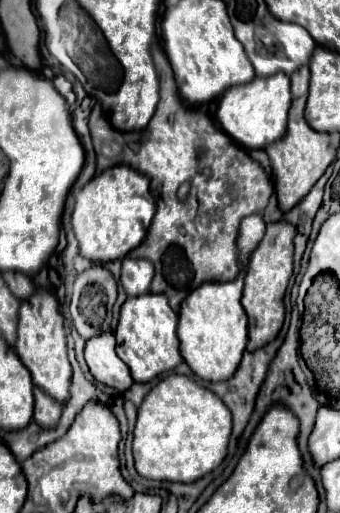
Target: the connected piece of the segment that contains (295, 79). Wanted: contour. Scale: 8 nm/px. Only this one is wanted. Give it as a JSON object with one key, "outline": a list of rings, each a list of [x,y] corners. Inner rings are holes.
{"outline":[[[300,67],[298,71],[294,71],[294,75],[290,77],[292,97],[306,95],[308,93],[308,83],[310,83],[310,71],[308,71],[308,67]]]}

